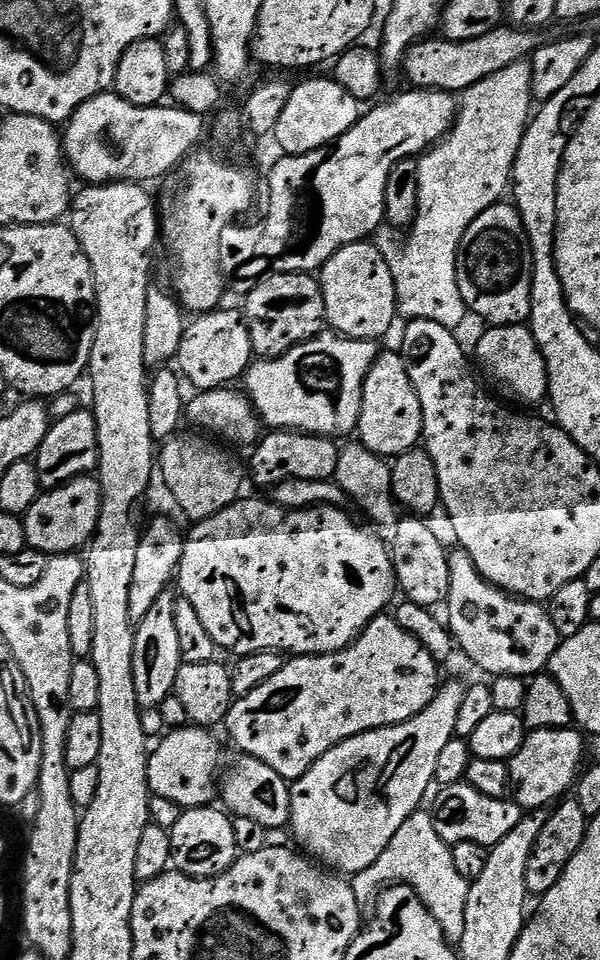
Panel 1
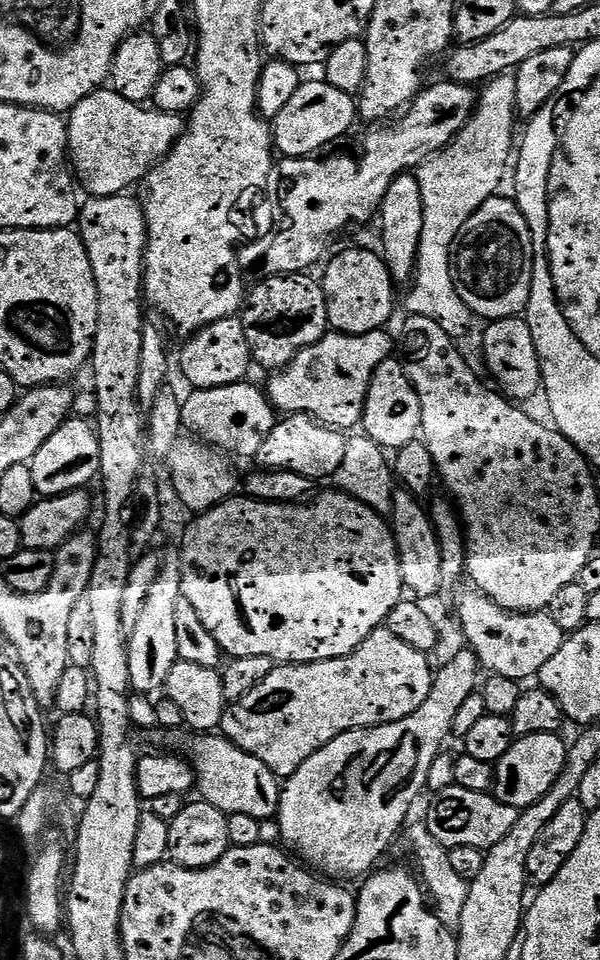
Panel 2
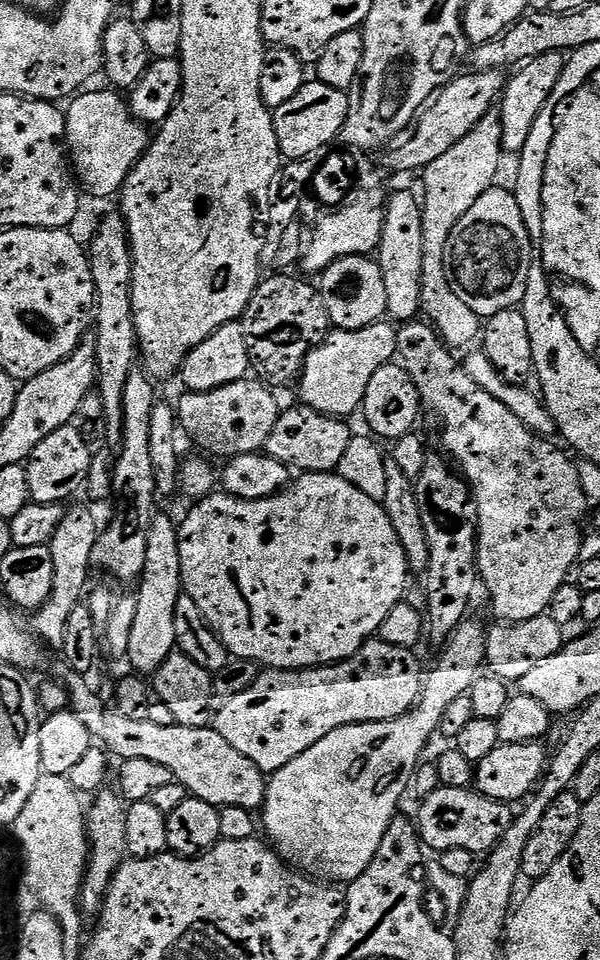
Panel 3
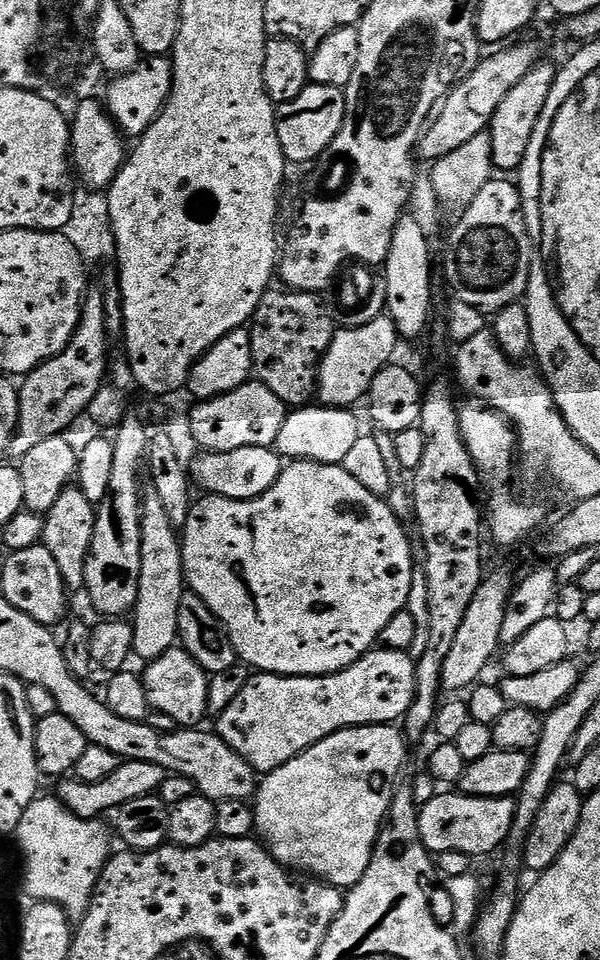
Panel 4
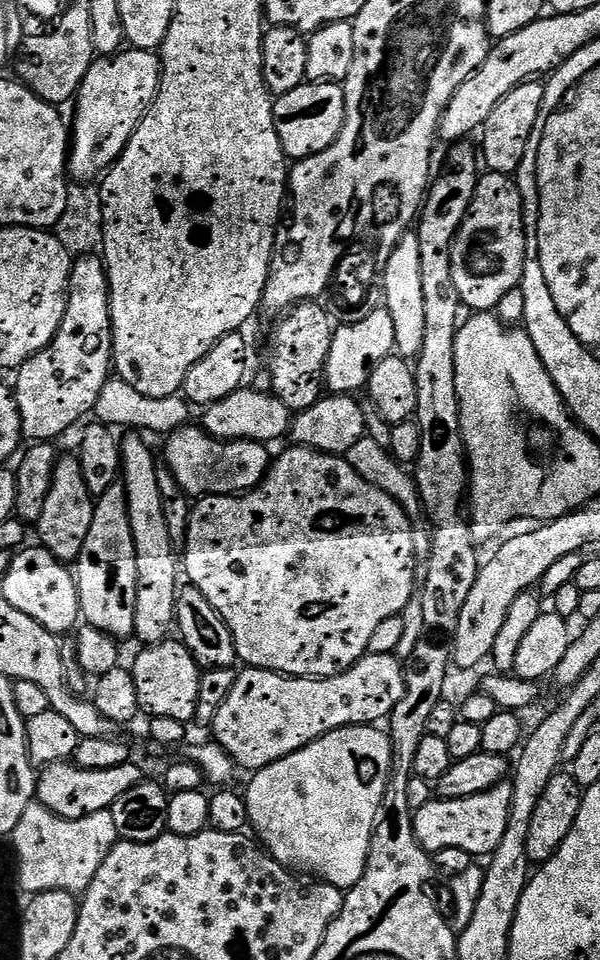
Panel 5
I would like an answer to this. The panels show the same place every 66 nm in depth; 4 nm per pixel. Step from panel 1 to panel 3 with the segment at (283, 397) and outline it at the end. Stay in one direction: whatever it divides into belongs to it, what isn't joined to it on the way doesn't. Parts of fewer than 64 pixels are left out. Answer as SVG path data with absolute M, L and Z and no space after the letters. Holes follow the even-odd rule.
M392 322L371 324L353 332L329 331L324 343L319 344L306 358L298 382L300 396L304 399L301 401L307 407L325 412L327 416L348 418L351 412L359 413L370 378L374 378L380 367L397 355L397 331L397 325Z

